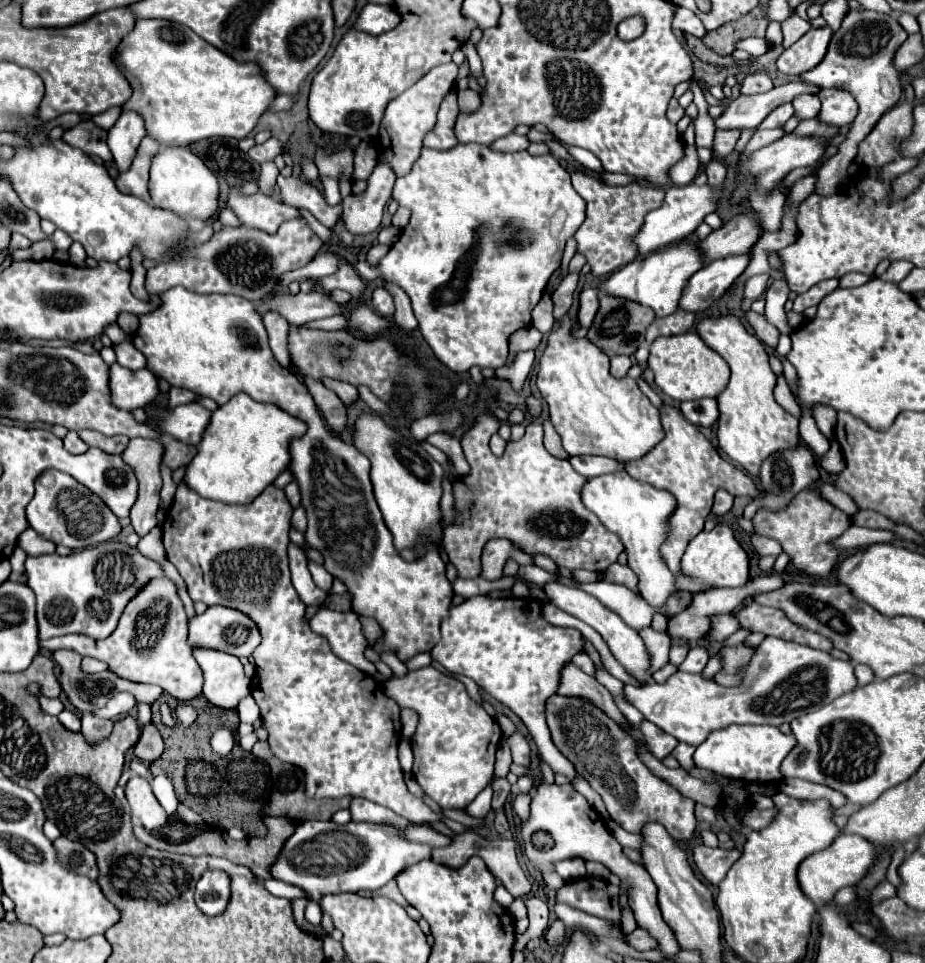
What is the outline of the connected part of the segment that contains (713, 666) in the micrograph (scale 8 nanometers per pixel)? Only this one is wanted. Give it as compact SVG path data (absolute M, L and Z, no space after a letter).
M719 654L714 655L711 657L703 670L703 675L705 677L713 678L720 670L722 669L722 661Z

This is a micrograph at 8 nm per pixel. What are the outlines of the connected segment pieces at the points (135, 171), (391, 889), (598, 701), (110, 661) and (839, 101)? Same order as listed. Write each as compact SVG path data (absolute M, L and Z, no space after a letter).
M150 137L142 139L129 171L119 173L119 177L117 177L117 189L121 193L129 193L129 195L135 195L143 201L149 201L149 187L147 187L149 165L151 165L153 155L159 151L159 147L161 145Z
M389 881L383 889L379 889L379 891L375 891L375 895L387 895L389 899L393 899L393 901L397 901L399 905L403 905L403 907L407 907L407 901L403 899L403 895L399 893L399 889L397 889L397 883L395 881Z
M571 661L565 663L565 667L561 671L561 685L559 685L557 693L559 695L567 695L567 697L585 697L591 703L595 703L597 707L601 707L617 723L625 721L625 717L621 715L621 711L615 707L613 697L607 691L607 687L603 687L595 677L583 673Z
M167 577L145 585L125 607L117 629L101 641L85 635L63 635L39 643L41 649L73 649L83 657L93 657L109 665L109 671L135 683L153 683L177 701L191 701L201 693L203 673L187 645L187 615L177 595L177 587Z
M821 89L819 99L823 103L819 111L819 121L835 127L849 125L857 115L855 99L841 89Z

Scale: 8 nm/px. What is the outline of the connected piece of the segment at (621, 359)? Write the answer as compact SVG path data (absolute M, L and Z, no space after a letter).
M617 355L617 357L611 359L611 373L613 373L613 377L625 379L627 373L629 373L629 369L631 369L631 359L629 357Z

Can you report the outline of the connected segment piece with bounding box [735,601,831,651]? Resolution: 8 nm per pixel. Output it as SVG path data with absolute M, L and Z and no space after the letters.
M745 601L737 611L735 617L739 619L741 629L749 629L751 633L763 633L763 635L773 635L781 637L783 641L797 641L799 645L809 645L813 649L829 651L831 641L811 633L803 627L797 627L791 623L783 611L773 609L773 607L763 607L753 601Z

